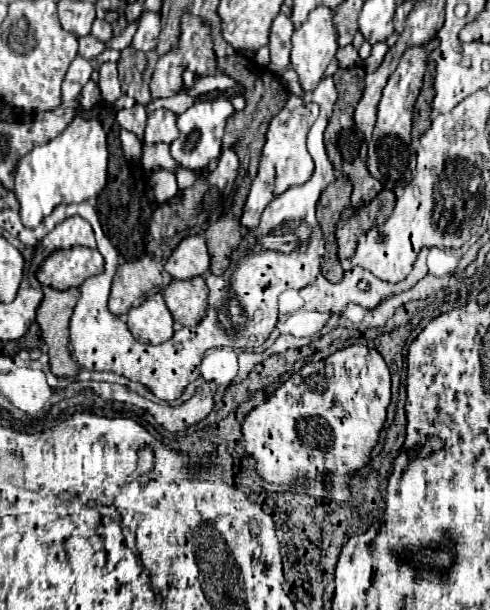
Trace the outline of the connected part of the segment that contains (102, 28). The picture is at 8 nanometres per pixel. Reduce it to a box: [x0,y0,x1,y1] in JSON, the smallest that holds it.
[90,19,112,43]

